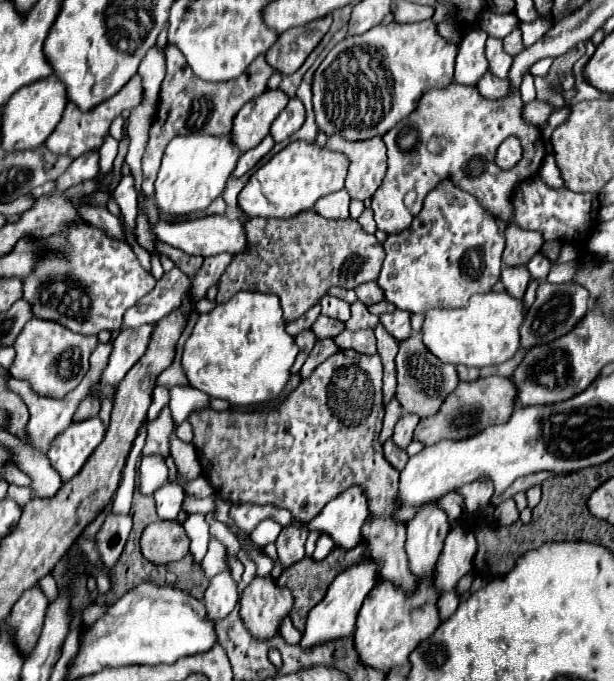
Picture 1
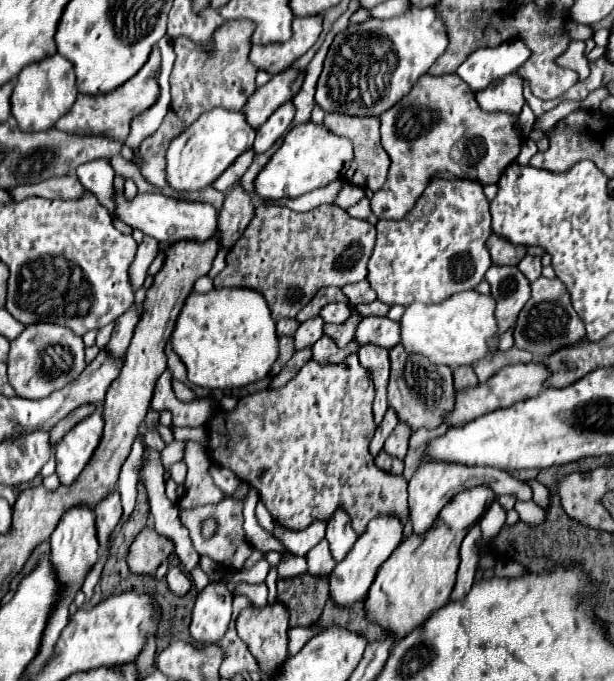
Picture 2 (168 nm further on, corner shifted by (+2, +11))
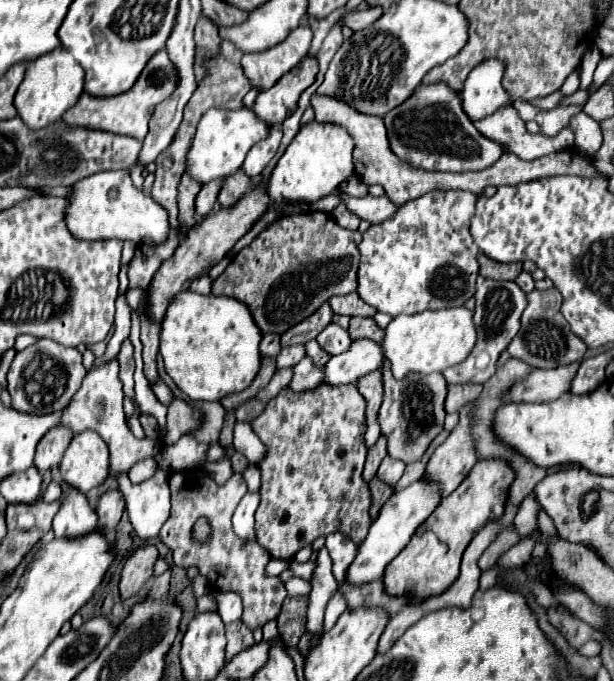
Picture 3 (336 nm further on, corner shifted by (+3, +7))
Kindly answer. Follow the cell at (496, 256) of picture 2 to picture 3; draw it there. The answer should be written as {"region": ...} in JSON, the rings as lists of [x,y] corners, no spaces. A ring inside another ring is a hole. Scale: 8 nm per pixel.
{"region":[[[478,253],[478,263],[480,263],[480,275],[490,277],[490,279],[516,279],[516,275],[522,271],[522,263],[498,263],[490,261],[484,253]]]}

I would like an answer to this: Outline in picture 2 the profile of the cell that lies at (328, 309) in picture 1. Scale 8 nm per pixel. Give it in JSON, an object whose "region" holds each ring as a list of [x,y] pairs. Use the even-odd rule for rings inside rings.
{"region":[[[331,303],[331,305],[325,305],[321,309],[321,317],[323,317],[325,323],[341,325],[343,321],[347,321],[347,315],[351,315],[347,303]]]}

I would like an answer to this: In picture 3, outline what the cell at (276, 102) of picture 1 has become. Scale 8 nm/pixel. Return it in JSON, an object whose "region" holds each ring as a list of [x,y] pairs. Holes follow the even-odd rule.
{"region":[[[304,57],[274,87],[260,91],[252,111],[270,125],[282,125],[282,121],[296,109],[300,93],[314,83],[316,73],[318,73],[316,59]]]}

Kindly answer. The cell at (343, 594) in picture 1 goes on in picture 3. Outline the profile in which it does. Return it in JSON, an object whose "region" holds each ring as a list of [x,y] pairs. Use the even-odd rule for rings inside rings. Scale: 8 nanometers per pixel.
{"region":[[[416,481],[410,487],[396,491],[380,509],[378,517],[374,519],[366,539],[360,543],[358,553],[354,557],[354,561],[350,563],[348,571],[346,571],[346,583],[350,585],[364,585],[370,583],[374,579],[382,579],[386,565],[396,557],[398,551],[404,549],[404,545],[412,539],[414,531],[426,521],[426,517],[438,507],[440,503],[440,493],[438,487],[426,481]]]}

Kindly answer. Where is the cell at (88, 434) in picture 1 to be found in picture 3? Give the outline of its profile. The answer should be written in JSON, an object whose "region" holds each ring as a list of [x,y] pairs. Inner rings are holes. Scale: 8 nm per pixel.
{"region":[[[82,431],[78,433],[72,443],[68,445],[62,463],[60,463],[60,475],[62,481],[82,493],[88,493],[92,487],[98,487],[104,483],[106,475],[108,475],[108,445],[102,441],[102,437],[94,431]]]}

